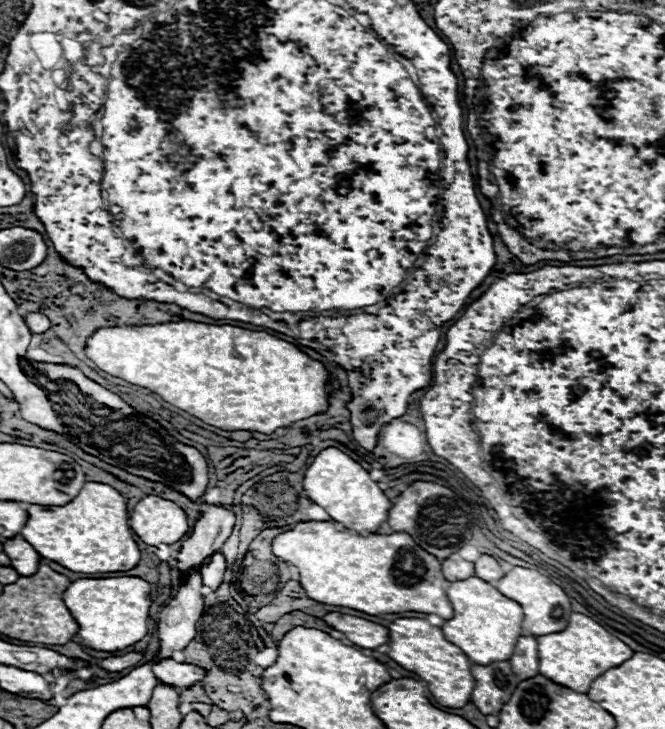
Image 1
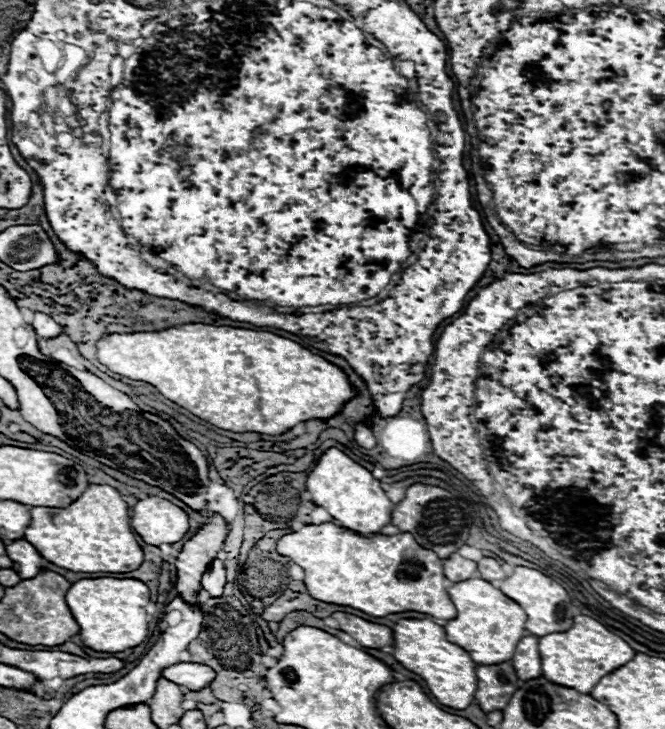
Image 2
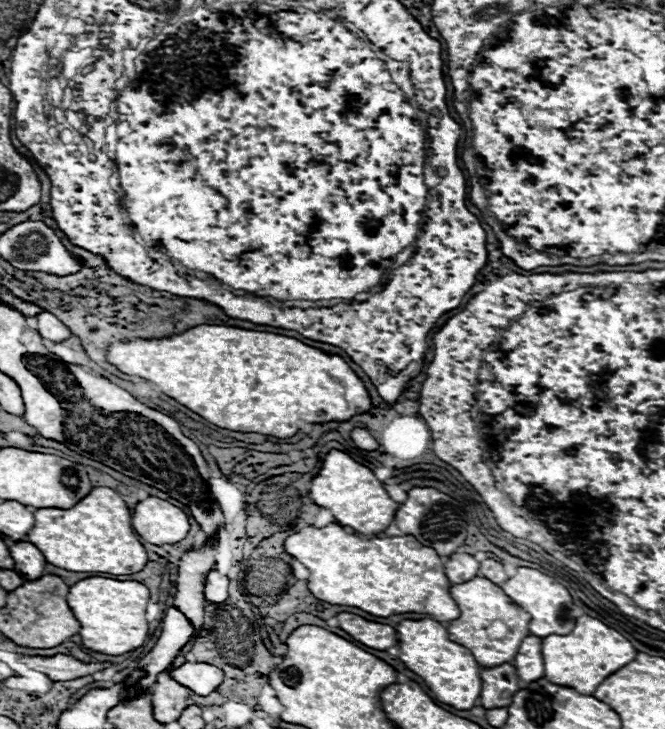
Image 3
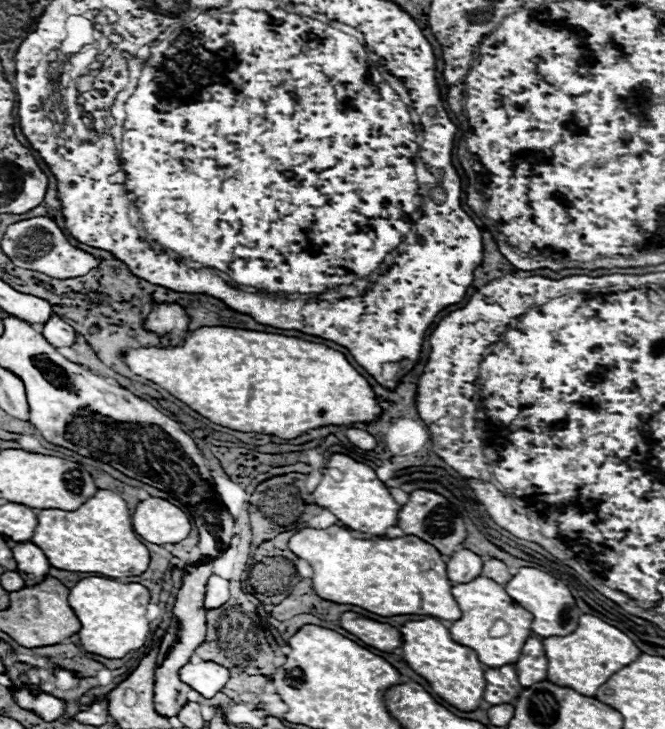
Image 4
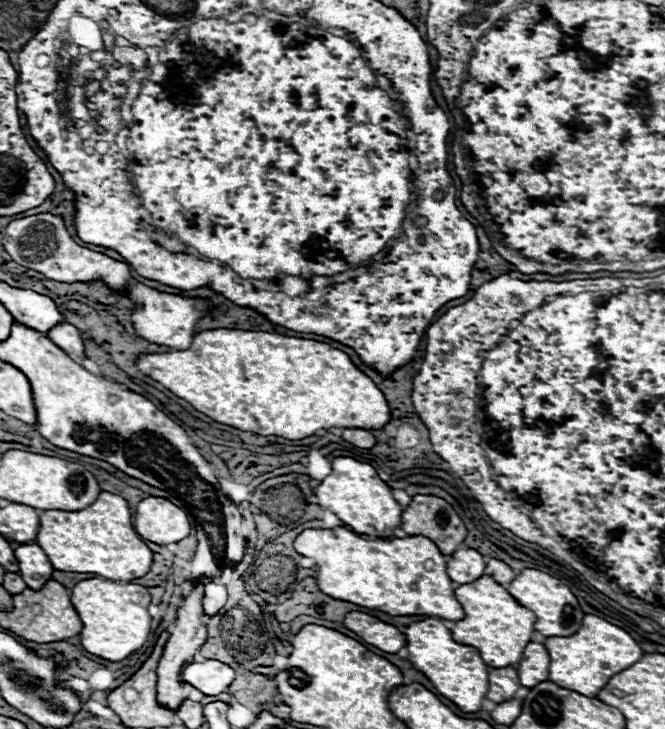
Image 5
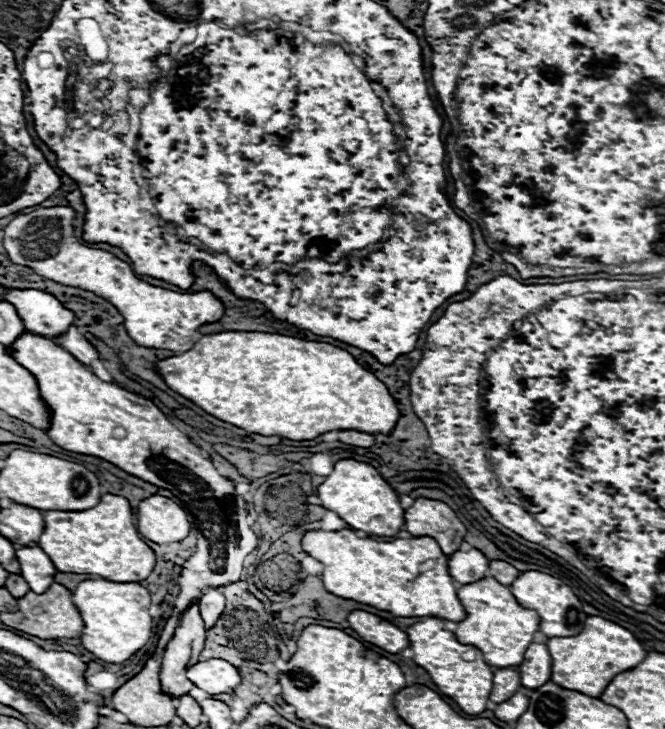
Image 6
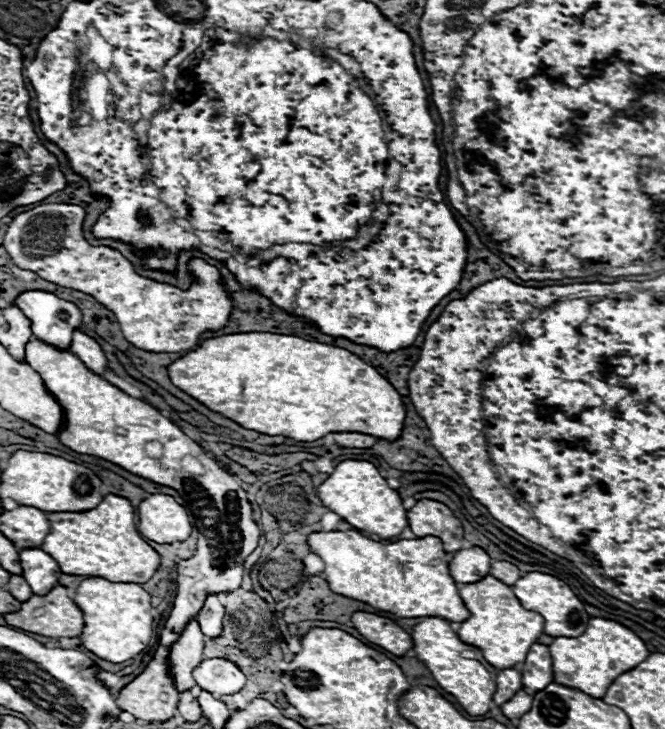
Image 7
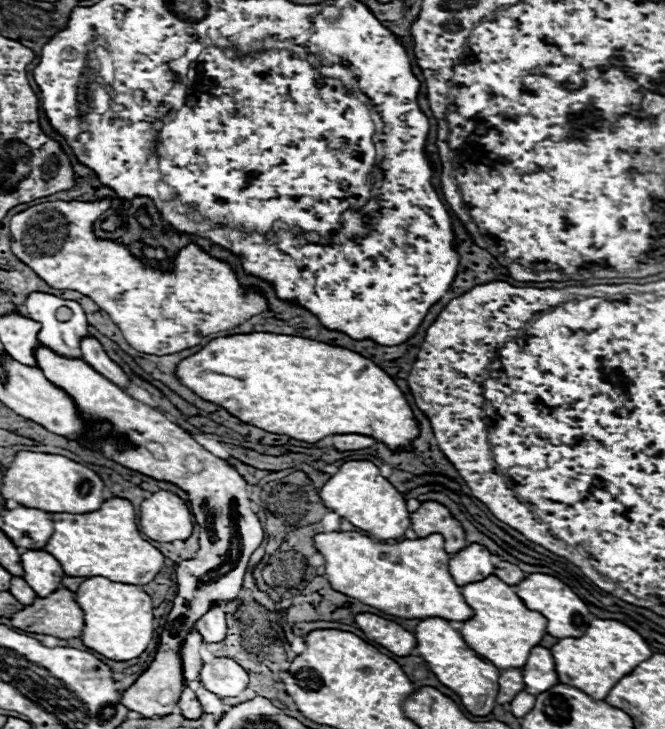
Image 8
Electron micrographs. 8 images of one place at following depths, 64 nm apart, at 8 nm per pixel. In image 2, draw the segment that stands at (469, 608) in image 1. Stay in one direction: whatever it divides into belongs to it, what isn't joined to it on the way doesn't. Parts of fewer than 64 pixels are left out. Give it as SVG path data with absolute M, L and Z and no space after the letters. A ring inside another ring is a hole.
M478 576L468 578L464 582L456 582L448 588L448 596L456 606L456 618L446 622L446 638L452 644L464 648L470 658L480 666L508 662L514 656L516 644L524 636L524 610L514 600L508 600L508 596L504 596L498 588Z

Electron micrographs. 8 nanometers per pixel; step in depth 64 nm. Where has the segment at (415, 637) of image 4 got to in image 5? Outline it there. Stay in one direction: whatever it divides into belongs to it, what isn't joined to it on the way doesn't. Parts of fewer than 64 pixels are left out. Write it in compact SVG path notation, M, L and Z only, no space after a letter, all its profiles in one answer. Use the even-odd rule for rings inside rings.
M438 618L412 622L404 626L402 632L406 636L406 650L410 652L408 660L434 684L438 694L454 702L462 712L478 712L488 692L488 666L476 648L454 642L452 632Z

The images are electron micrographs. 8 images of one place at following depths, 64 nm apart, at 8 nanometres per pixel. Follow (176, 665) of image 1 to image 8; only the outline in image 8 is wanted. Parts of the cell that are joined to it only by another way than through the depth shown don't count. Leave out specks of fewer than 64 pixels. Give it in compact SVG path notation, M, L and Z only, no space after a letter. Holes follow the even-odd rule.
M214 658L200 670L200 682L220 698L238 696L248 686L246 670L230 658Z

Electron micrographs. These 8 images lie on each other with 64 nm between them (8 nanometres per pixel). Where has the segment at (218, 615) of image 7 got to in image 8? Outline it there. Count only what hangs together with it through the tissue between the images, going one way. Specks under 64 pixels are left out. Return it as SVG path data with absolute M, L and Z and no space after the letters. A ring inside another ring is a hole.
M212 604L208 612L196 622L196 630L202 634L204 642L224 640L226 636L226 614L218 604Z

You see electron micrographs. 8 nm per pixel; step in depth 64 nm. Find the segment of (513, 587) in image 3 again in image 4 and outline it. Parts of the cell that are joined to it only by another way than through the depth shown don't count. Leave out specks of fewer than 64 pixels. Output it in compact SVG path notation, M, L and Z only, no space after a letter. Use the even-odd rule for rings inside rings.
M520 568L518 574L512 576L508 584L504 584L504 590L516 604L520 604L524 610L528 610L534 616L532 626L530 626L534 634L548 638L548 636L566 636L576 630L578 618L582 616L582 612L576 606L576 600L570 594L568 586L564 586L554 576L540 572L536 568Z

